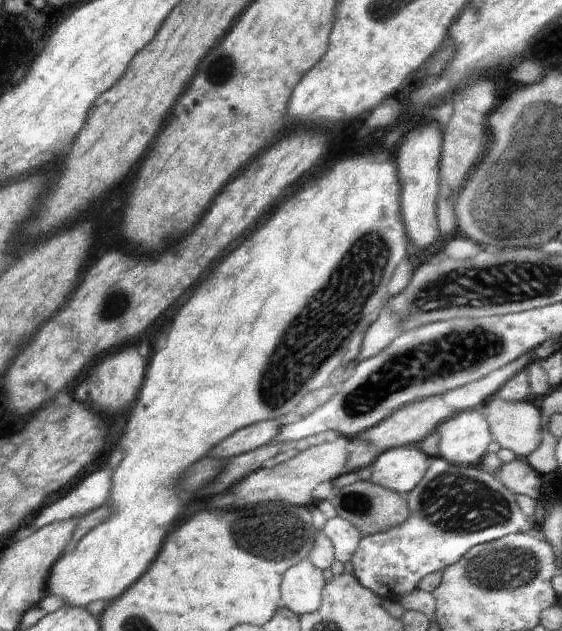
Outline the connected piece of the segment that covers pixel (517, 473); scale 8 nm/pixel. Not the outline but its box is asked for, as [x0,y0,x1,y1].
[495,457,543,503]

